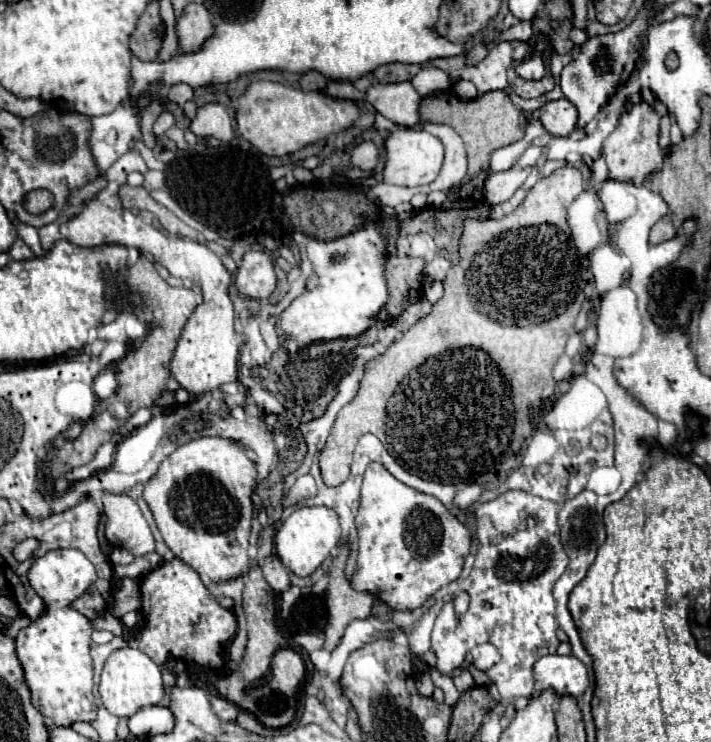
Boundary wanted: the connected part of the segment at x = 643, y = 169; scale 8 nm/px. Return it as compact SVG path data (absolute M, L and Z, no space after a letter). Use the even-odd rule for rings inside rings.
M649 106L647 112L643 114L639 122L639 134L637 136L623 136L623 124L617 126L609 138L603 142L603 158L609 166L609 178L619 180L619 182L633 182L633 184L643 184L645 178L661 168L663 164L663 154L659 148L659 116L657 112Z

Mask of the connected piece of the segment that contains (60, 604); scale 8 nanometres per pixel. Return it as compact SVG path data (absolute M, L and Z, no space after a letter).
M51 550L37 558L29 570L33 590L45 600L45 614L31 626L19 630L15 642L25 682L31 690L33 706L51 722L71 726L73 722L91 722L97 716L93 700L93 662L89 656L91 622L69 604L79 598L97 580L95 566L79 550Z

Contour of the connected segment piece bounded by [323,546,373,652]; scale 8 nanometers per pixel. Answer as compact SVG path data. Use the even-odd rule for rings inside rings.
M347 546L339 548L339 556L333 558L329 572L329 590L327 590L327 624L325 624L325 650L333 650L349 622L357 618L367 618L371 614L373 596L369 592L355 592L345 578Z

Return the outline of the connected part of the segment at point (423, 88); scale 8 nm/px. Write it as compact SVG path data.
M433 66L421 68L421 70L413 76L411 84L413 84L413 88L419 92L421 98L439 94L439 92L445 92L447 88L451 88L449 76L447 76L443 70L433 68Z

